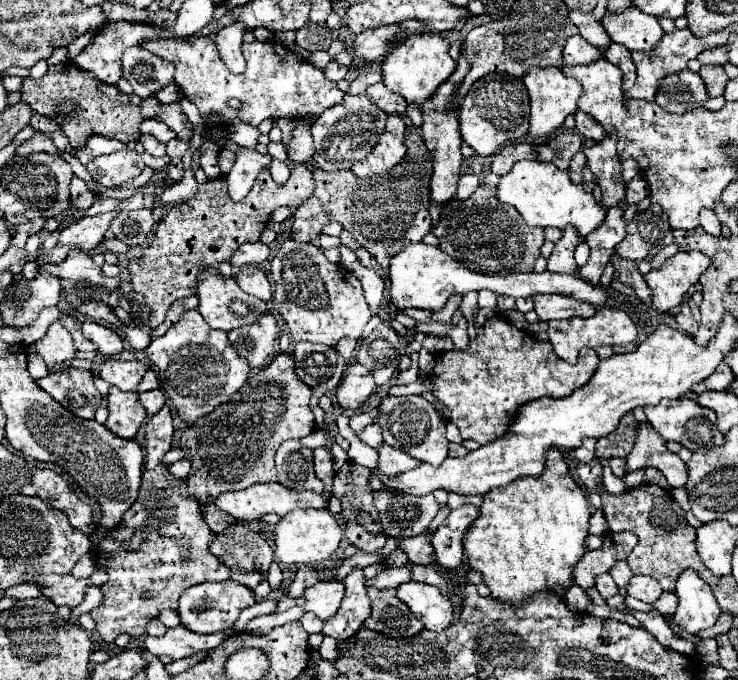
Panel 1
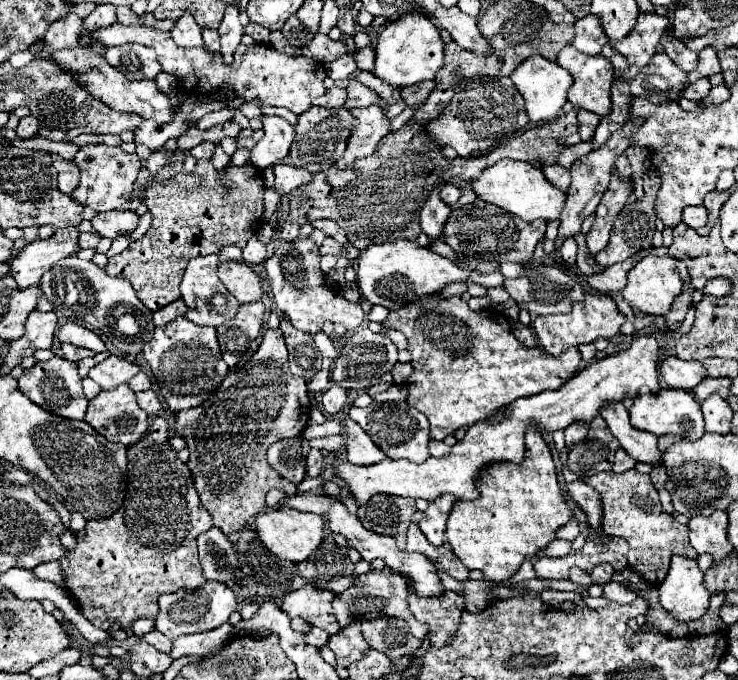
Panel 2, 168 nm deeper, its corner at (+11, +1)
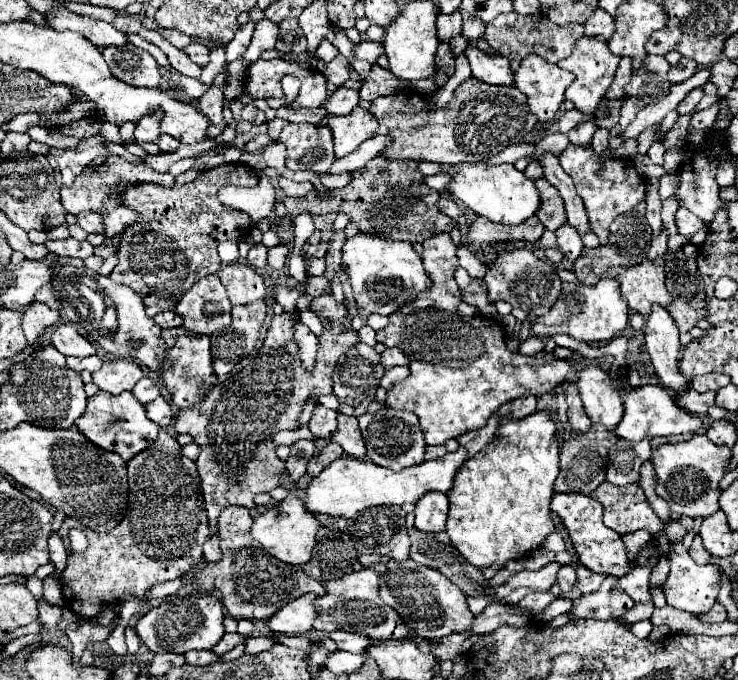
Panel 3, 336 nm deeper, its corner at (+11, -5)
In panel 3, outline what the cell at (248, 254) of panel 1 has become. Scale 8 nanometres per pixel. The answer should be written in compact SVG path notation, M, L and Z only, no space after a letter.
M256 243L248 253L248 259L246 259L248 265L258 267L258 269L266 267L266 253L268 253L268 247L264 243Z

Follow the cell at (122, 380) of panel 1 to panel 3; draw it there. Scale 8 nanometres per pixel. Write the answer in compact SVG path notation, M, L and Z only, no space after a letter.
M112 359L104 361L104 365L92 373L92 381L106 393L120 395L122 391L130 391L142 377L144 369L128 359Z

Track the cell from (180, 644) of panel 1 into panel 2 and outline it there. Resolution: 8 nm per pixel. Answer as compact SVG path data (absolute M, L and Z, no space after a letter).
M224 623L216 627L214 631L208 633L196 633L196 635L180 635L172 639L172 659L180 659L186 655L196 655L196 657L206 657L210 651L220 649L228 639L232 639L234 627L230 623Z

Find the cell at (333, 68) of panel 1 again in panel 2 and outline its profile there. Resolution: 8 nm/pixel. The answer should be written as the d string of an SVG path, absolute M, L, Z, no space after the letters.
M350 55L348 57L338 57L334 63L330 61L326 65L326 71L328 71L328 77L332 77L334 81L344 79L344 77L350 77L356 71L356 63Z

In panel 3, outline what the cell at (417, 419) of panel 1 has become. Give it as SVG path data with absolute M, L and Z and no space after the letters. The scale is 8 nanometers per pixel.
M380 409L374 415L366 413L358 419L362 437L366 443L366 455L372 463L380 467L388 467L392 471L402 471L404 467L424 463L424 449L426 441L418 425L418 417L410 411L398 411L398 409Z

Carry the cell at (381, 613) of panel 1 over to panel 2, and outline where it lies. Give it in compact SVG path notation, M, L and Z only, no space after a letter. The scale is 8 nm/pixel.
M378 617L376 621L362 621L362 635L372 649L382 651L392 659L412 655L422 645L422 641L408 631L408 623L398 617Z

